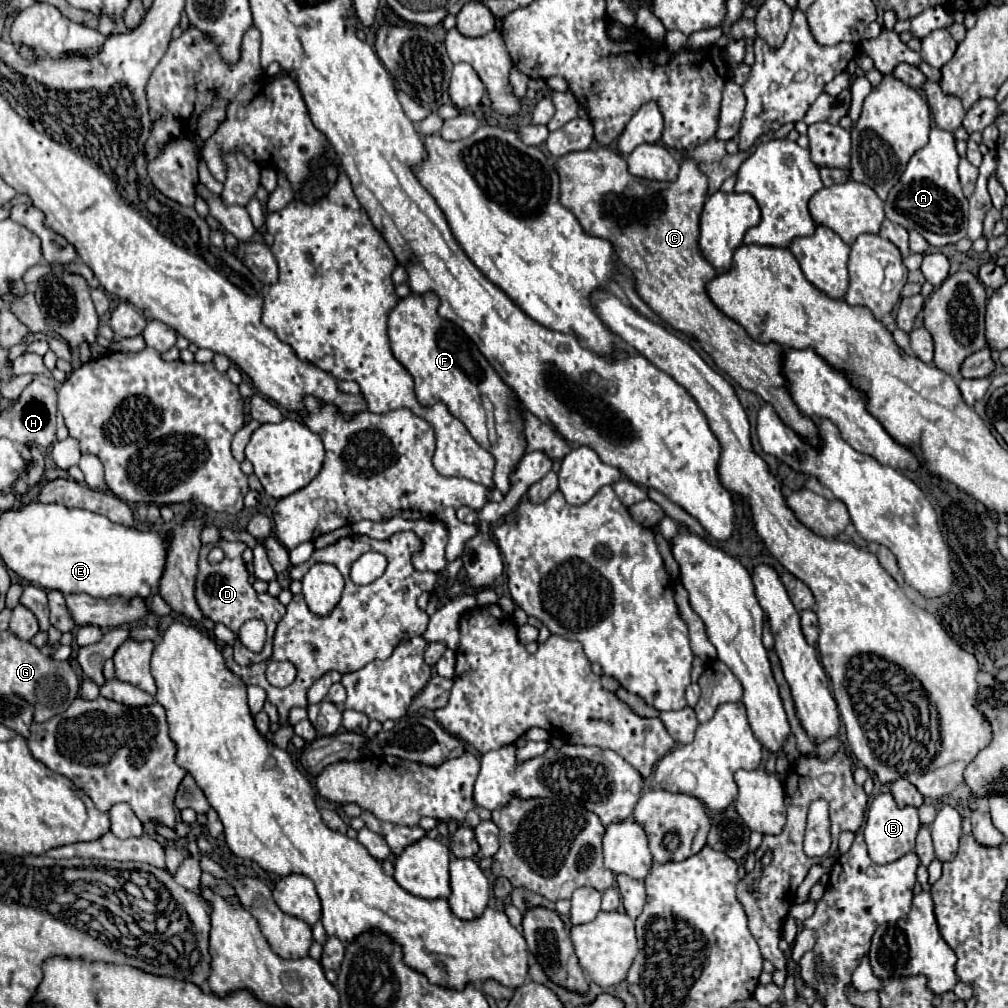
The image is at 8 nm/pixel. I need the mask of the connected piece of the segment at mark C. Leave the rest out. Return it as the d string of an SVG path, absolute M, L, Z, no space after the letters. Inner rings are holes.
M605 147L567 153L565 157L559 157L555 169L561 179L561 205L575 213L589 235L599 235L611 241L619 261L631 269L639 297L673 329L695 337L721 371L735 379L743 389L761 395L795 433L817 445L819 433L813 419L797 409L785 389L785 379L781 375L783 347L777 343L765 345L753 341L739 323L713 305L705 291L707 259L701 255L697 239L707 177L699 171L697 163L693 159L683 161L677 181L663 181L661 189L655 181L633 177L627 171L627 161Z

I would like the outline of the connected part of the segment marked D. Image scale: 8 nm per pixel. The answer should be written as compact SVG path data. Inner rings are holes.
M219 539L217 543L213 545L203 545L201 547L201 555L199 555L199 575L197 575L197 583L195 583L195 599L197 599L197 605L201 609L201 613L205 617L209 617L211 621L215 623L223 623L227 625L235 635L239 633L241 625L249 619L261 619L265 625L267 625L267 641L265 641L265 647L261 653L253 653L249 651L239 639L235 641L233 645L233 657L239 665L249 665L249 663L261 663L265 661L269 655L271 655L271 641L273 641L273 635L275 635L275 627L277 623L281 621L281 617L285 615L285 605L279 603L277 597L271 597L269 593L257 593L253 589L253 585L249 583L249 573L247 573L247 567L245 567L245 561L241 557L243 549L247 545L241 543L241 541L225 541L225 539ZM211 547L221 547L223 553L225 553L225 559L217 565L211 565L207 561L207 553Z

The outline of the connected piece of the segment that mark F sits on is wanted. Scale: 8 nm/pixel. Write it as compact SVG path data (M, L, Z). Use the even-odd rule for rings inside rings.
M411 293L405 299L399 299L399 303L389 313L391 351L393 351L395 359L413 375L413 379L415 379L415 395L417 395L419 403L429 407L429 405L433 405L437 401L443 401L447 405L447 409L457 419L461 419L465 423L465 427L475 437L475 441L493 453L493 457L497 459L493 481L495 481L495 487L505 495L509 491L509 473L513 471L513 467L517 465L517 461L521 459L521 455L525 453L525 447L527 447L527 441L525 441L525 435L523 435L523 415L519 411L519 399L501 381L501 377L495 373L495 369L485 361L485 357L479 353L479 349L473 345L473 341L457 325L453 325L453 331L447 331L447 329L451 329L451 323L439 317L437 307L439 307L439 301L437 301L435 293L425 293L421 297ZM481 393L485 393L491 399L493 407L495 407L495 445L491 443L489 427L485 423L485 409L481 405Z

